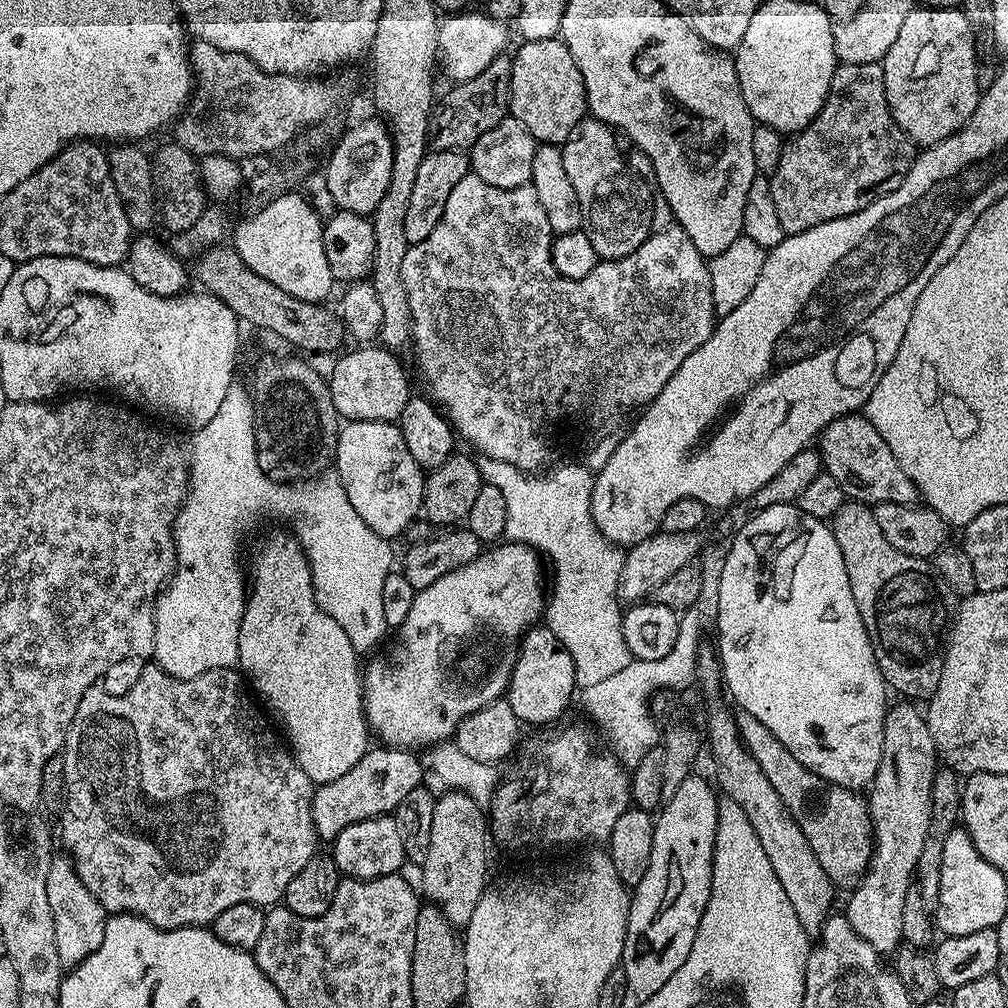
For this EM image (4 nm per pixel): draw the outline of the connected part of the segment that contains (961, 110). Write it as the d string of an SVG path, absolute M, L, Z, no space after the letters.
M917 6L906 14L894 46L885 54L884 85L886 102L894 122L910 139L913 145L927 146L942 142L953 136L974 114L982 90L976 81L976 42L978 36L972 23L966 18L963 8L929 8Z

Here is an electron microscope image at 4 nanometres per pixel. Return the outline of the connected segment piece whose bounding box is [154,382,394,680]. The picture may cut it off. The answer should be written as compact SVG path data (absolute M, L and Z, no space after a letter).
M233 382L230 390L226 390L226 398L223 400L220 409L218 409L218 414L214 414L214 418L210 418L210 422L206 422L206 426L195 429L191 436L190 487L188 497L184 499L184 505L180 507L180 513L176 519L175 526L176 571L172 573L172 579L168 581L166 587L161 591L159 598L156 600L156 629L154 630L155 663L159 664L162 670L166 670L179 680L192 680L198 674L206 674L206 670L230 668L237 663L238 630L242 626L242 614L244 613L245 606L248 604L246 568L245 565L244 568L240 565L240 539L243 538L244 531L255 522L258 516L277 516L278 519L285 520L289 524L287 527L290 529L291 535L295 536L296 541L304 547L304 553L310 562L314 594L316 595L318 606L322 610L326 610L326 614L330 614L330 618L334 618L334 622L338 622L338 626L342 626L342 630L346 630L346 638L350 638L350 642L356 647L357 653L364 654L364 652L370 651L384 635L387 633L389 635L390 627L383 617L382 596L386 576L394 570L394 564L392 564L393 545L385 540L383 536L374 534L374 530L370 530L370 526L366 526L366 522L362 522L362 518L358 518L358 513L354 510L354 506L350 506L350 498L346 498L346 490L340 485L340 478L336 475L335 471L325 471L323 474L303 482L271 480L262 470L262 466L258 462L258 454L256 453L256 407L252 404L252 393L245 385L243 388L240 382Z

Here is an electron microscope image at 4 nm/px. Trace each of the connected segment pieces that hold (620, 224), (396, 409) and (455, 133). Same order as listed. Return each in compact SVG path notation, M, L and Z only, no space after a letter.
M585 118L578 122L578 126L574 126L574 130L570 130L563 144L559 145L562 166L566 166L566 174L574 185L574 194L578 194L582 210L582 230L590 238L600 260L621 260L634 254L634 250L638 250L638 246L646 242L654 228L652 212L648 209L648 196L644 193L645 185L628 169L625 153L620 153L616 139L617 133L607 124L595 118Z
M356 346L353 349L353 352L345 351L339 357L341 360L333 366L332 376L327 377L334 410L345 421L399 421L410 395L408 376L400 365L401 357L383 346Z
M501 54L482 70L475 78L462 80L451 85L452 89L444 96L444 101L439 101L438 107L430 117L430 144L435 151L468 150L486 130L498 126L504 117L509 115L508 99L510 98L510 70L512 57Z

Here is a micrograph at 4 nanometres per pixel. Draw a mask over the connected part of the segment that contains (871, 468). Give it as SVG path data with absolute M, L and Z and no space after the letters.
M863 414L840 416L830 422L818 437L818 451L823 471L834 477L842 486L845 497L852 502L863 502L869 506L898 502L916 504L918 493L914 482L906 478L906 470L898 466L898 458L890 451L890 446L874 430L874 426Z

